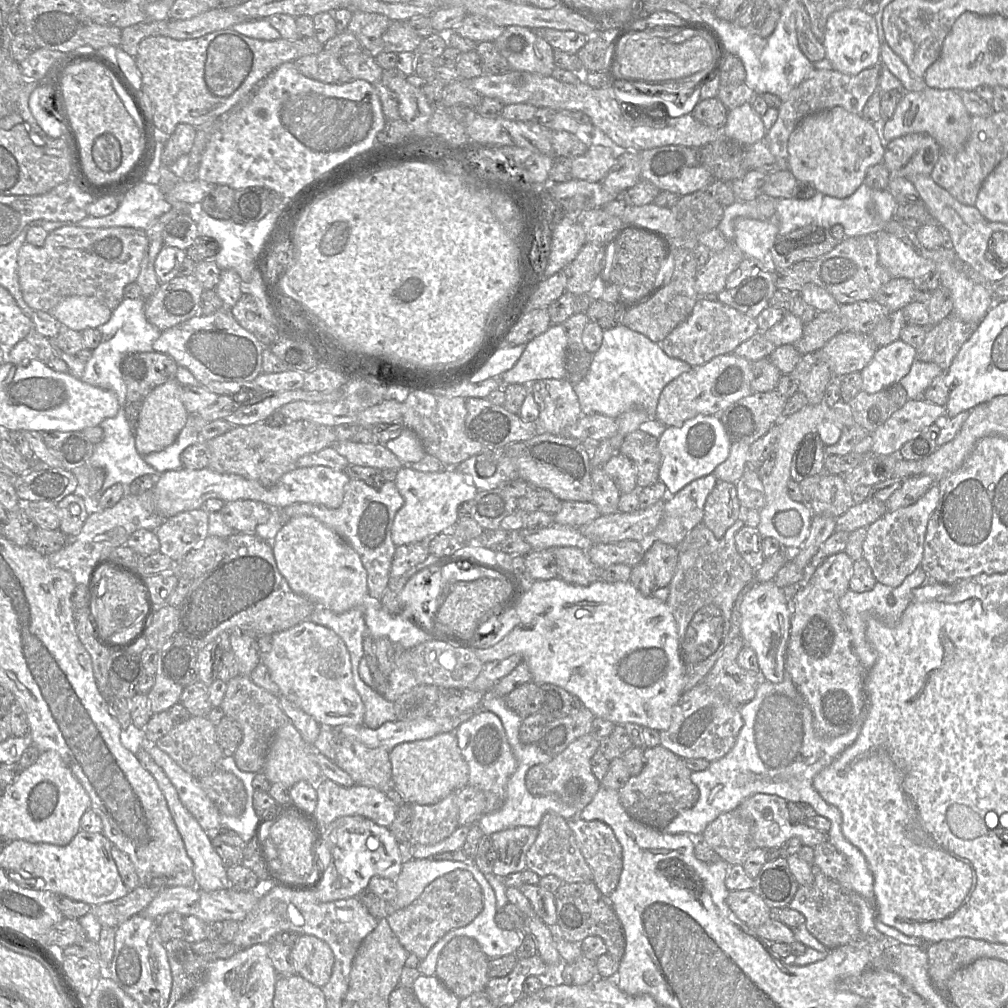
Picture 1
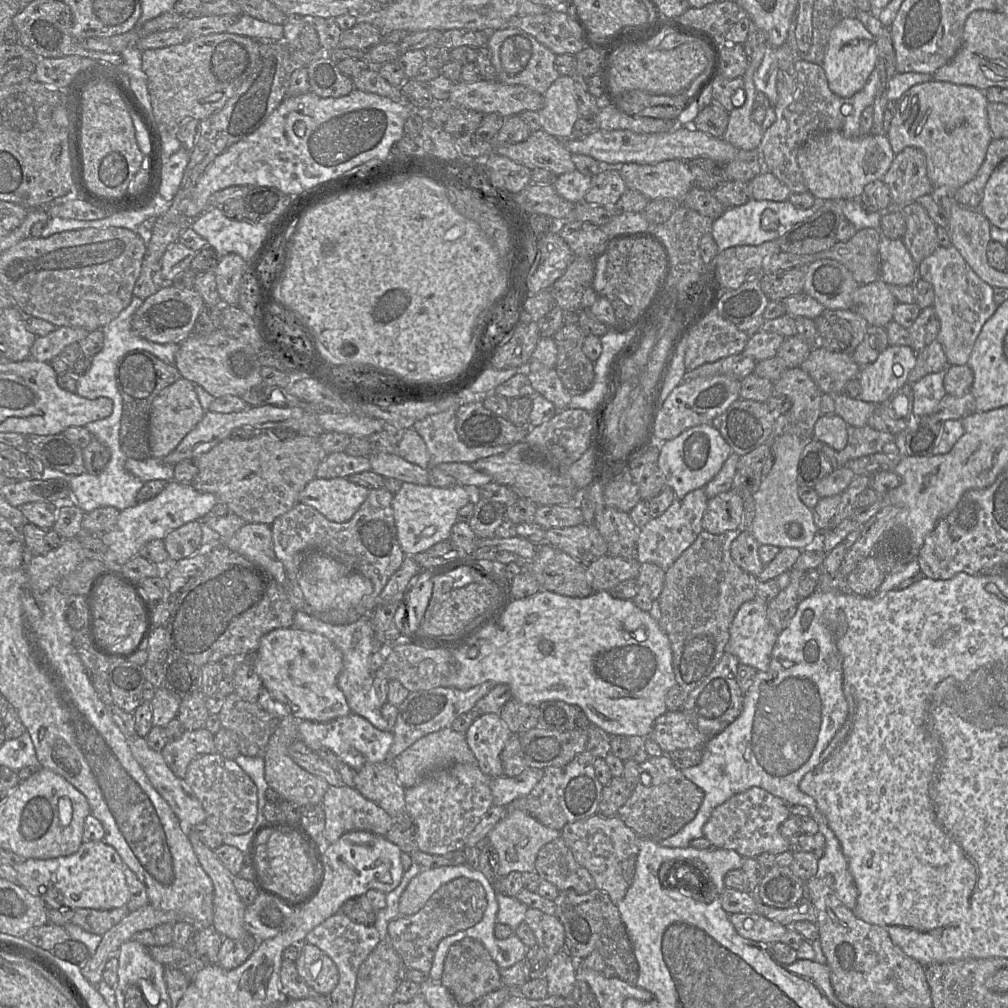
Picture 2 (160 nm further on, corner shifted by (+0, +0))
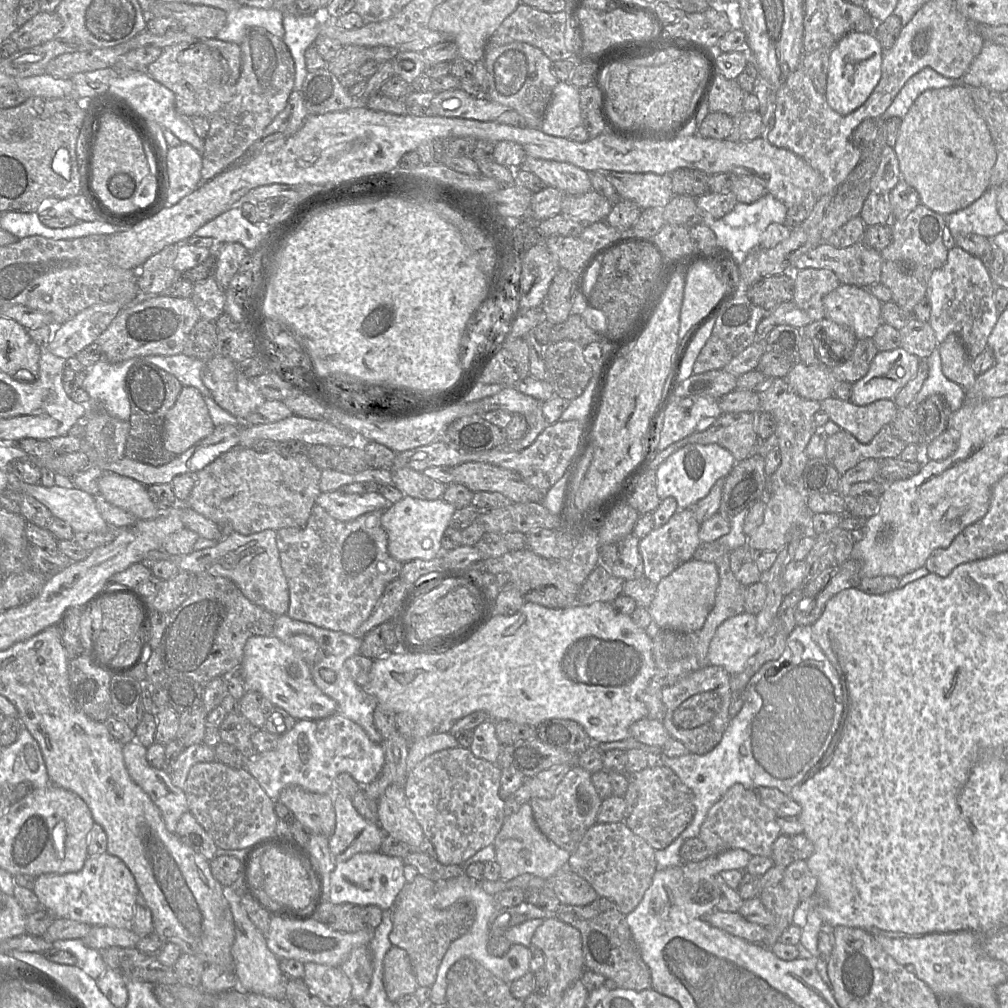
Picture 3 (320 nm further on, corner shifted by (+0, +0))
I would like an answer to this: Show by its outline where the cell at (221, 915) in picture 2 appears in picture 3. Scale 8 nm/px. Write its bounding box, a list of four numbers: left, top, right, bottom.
[223,886,297,999]

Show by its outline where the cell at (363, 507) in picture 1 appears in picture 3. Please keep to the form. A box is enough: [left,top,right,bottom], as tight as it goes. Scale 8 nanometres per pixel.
[277,504,403,635]

